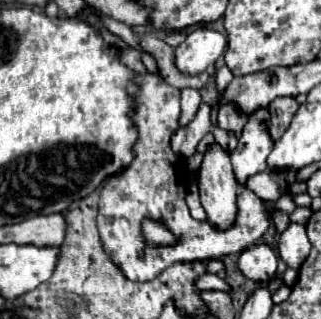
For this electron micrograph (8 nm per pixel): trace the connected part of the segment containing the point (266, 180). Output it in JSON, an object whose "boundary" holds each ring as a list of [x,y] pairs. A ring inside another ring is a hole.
{"boundary":[[[257,173],[257,175],[253,175],[247,181],[247,187],[251,191],[255,191],[261,199],[269,201],[269,203],[275,203],[283,195],[283,189],[285,189],[285,185],[277,177],[273,177],[271,173]]]}

